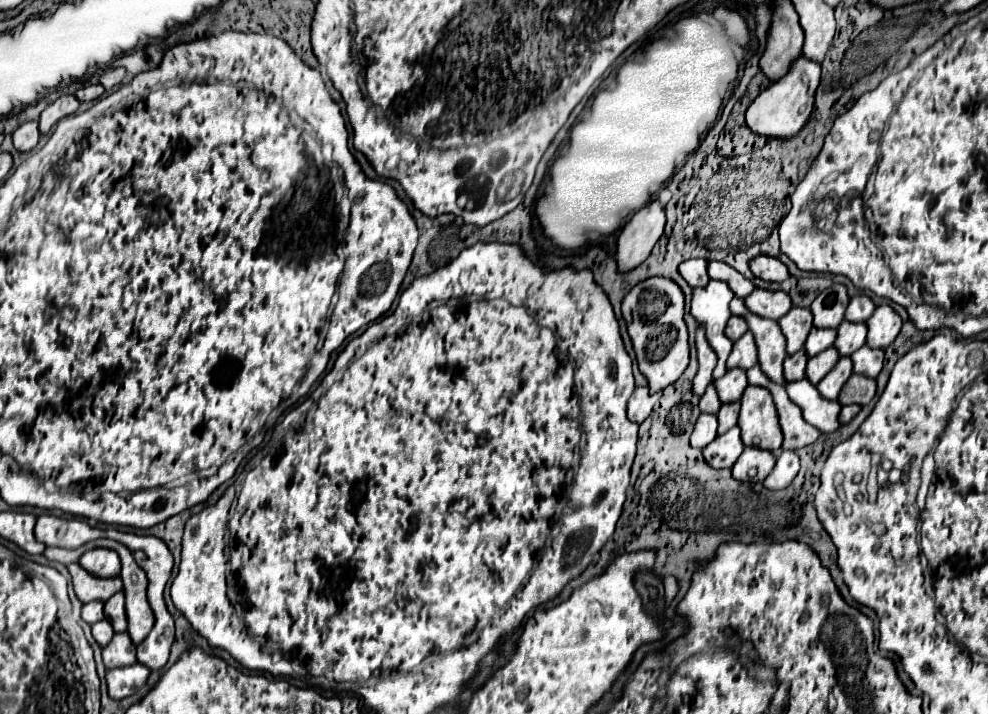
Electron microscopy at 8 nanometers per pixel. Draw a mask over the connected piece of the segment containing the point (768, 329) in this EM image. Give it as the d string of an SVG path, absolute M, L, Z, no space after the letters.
M735 297L731 301L731 313L741 315L747 321L751 333L755 335L755 343L757 343L757 351L759 351L757 357L759 357L759 365L761 365L763 373L771 381L785 385L787 381L783 377L783 359L787 357L787 353L785 353L785 337L779 329L779 323L751 313L745 307L743 299L739 299L739 297Z

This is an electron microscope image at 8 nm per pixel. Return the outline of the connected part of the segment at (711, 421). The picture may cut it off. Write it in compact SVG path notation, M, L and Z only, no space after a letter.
M701 413L699 419L697 419L697 423L695 423L695 429L691 433L691 445L703 449L715 437L717 437L717 417L709 415L709 413Z

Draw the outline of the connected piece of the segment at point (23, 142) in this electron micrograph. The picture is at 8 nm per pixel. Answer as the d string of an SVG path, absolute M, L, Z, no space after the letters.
M29 121L23 123L15 133L13 133L13 145L17 151L31 151L39 143L39 123Z

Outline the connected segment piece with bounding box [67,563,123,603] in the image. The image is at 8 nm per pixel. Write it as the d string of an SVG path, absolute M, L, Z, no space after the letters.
M71 563L71 565L67 565L67 569L71 573L71 583L73 583L75 595L79 597L81 603L107 601L109 597L113 597L115 593L119 593L123 589L121 577L101 579L101 577L95 577L89 571L85 571L79 563Z

